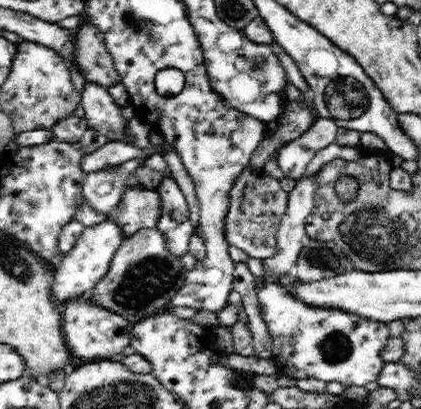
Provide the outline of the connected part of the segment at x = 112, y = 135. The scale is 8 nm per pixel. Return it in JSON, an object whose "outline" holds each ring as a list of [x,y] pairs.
{"outline":[[[86,83],[80,94],[84,117],[89,127],[105,135],[109,141],[124,141],[127,119],[122,116],[122,107],[115,102],[111,93],[108,93],[107,88],[97,83]]]}

